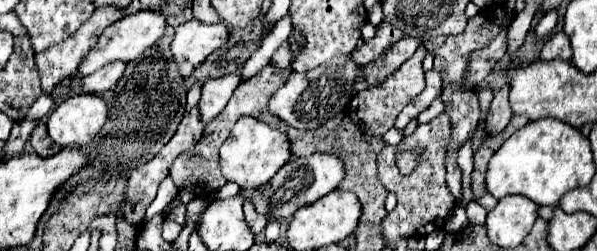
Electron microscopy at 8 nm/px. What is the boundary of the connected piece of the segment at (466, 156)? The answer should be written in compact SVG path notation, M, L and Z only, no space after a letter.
M466 142L464 148L458 150L458 156L456 156L456 162L458 166L462 168L462 180L464 180L464 198L462 198L462 206L466 206L474 196L470 192L470 172L472 172L472 158L474 158L474 150L472 150L472 144Z

